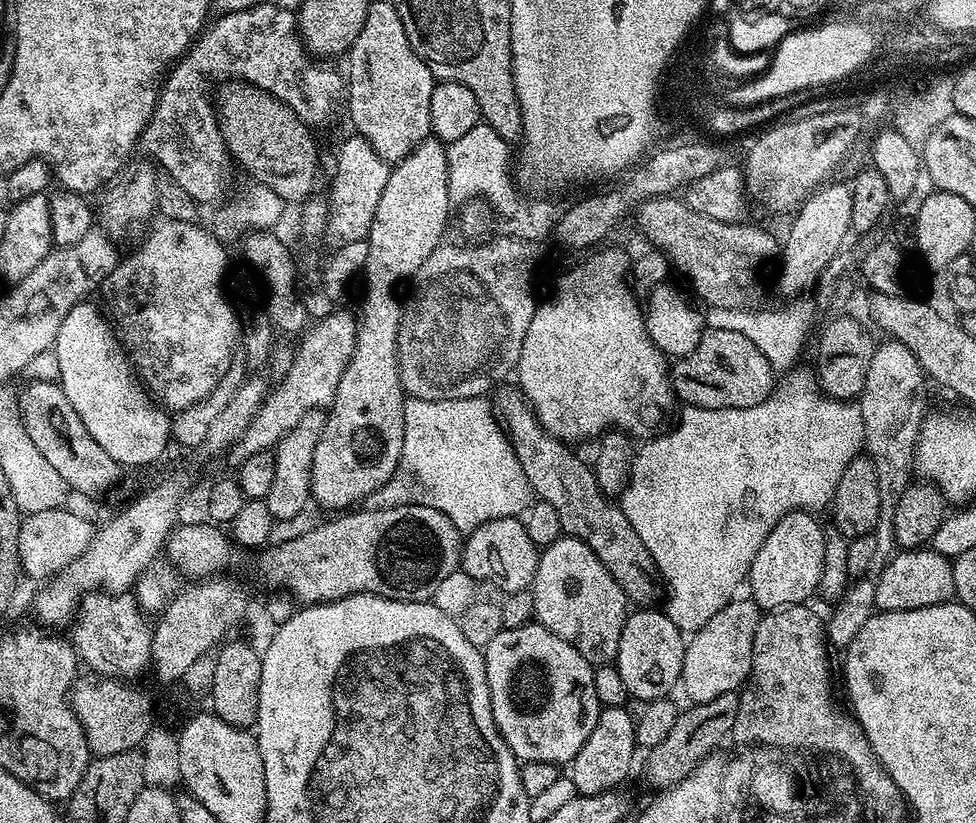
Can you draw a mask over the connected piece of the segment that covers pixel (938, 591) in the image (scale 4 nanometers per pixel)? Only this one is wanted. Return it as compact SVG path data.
M900 550L879 569L876 581L876 608L882 612L918 610L949 603L956 595L953 561L931 550Z

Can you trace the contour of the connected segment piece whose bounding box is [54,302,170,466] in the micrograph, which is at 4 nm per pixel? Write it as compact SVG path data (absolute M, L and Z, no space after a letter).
M81 302L66 314L62 322L62 330L58 330L58 338L54 351L58 358L60 371L60 389L70 398L70 406L78 410L78 418L90 430L94 442L110 454L122 466L128 464L152 464L163 457L166 442L170 437L170 416L167 411L150 395L147 387L138 379L128 359L123 344L116 338L116 333L105 313L92 305L92 302Z

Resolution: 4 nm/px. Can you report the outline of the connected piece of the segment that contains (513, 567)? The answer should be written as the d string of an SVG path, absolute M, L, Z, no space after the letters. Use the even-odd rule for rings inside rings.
M507 516L486 522L473 532L467 533L462 544L462 572L473 576L473 581L493 584L503 592L517 592L531 585L536 576L536 567L540 561L538 546L526 534L519 518Z

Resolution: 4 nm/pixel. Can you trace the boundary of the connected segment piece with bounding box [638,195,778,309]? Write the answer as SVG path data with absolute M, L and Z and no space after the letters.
M675 195L648 200L638 210L640 228L653 249L663 252L673 269L676 268L692 283L691 291L705 300L707 307L740 307L755 309L760 275L768 263L778 256L778 240L764 228L745 222L722 222L695 212Z

